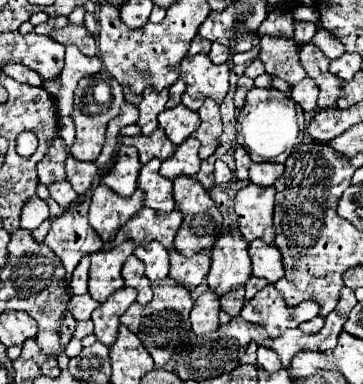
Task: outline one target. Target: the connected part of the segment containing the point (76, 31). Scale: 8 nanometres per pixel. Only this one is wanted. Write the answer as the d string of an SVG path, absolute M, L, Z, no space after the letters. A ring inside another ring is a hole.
M68 23L64 29L50 33L50 37L62 45L76 45L84 55L96 55L96 41L84 25Z

